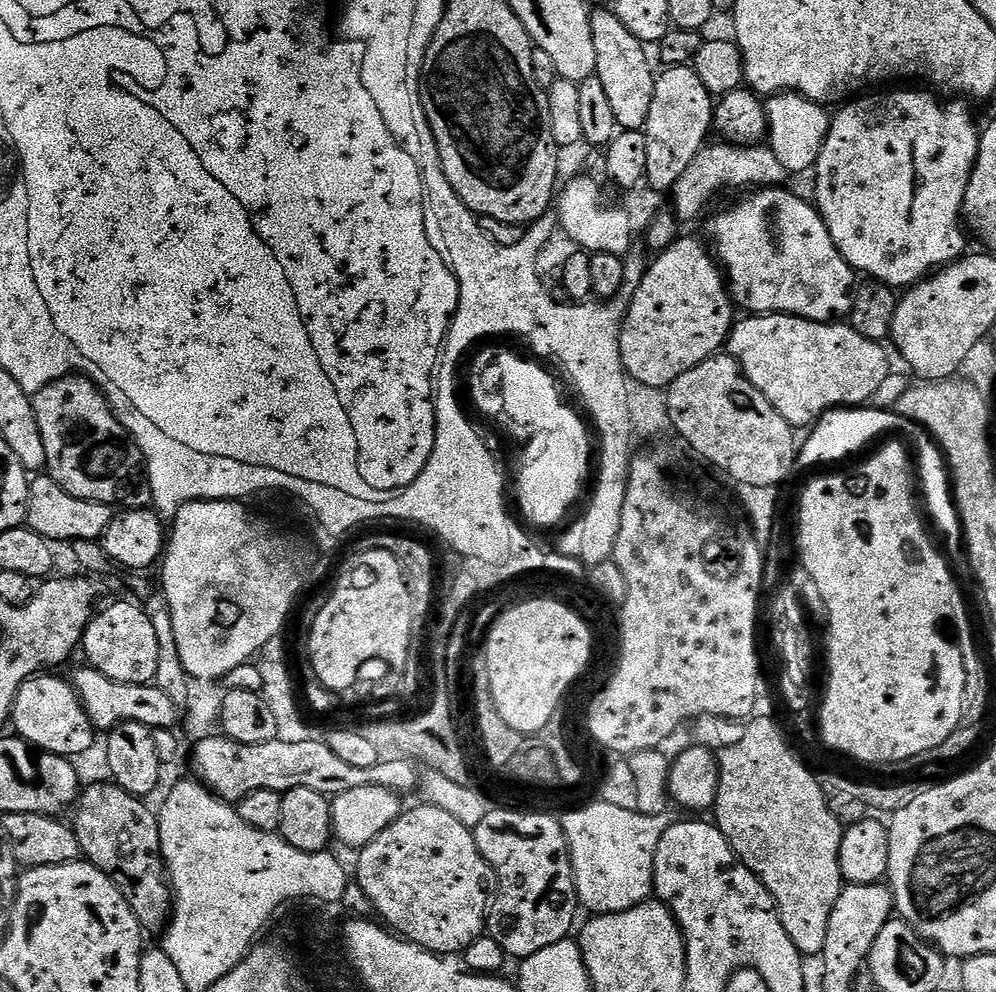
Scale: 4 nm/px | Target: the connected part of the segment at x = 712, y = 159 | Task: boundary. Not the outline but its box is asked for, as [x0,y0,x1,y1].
[670,142,786,221]

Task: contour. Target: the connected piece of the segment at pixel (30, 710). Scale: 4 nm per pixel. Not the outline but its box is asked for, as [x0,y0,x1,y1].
[10,674,98,758]

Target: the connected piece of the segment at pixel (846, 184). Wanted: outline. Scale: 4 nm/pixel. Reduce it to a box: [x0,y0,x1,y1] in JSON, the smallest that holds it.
[814,92,980,290]

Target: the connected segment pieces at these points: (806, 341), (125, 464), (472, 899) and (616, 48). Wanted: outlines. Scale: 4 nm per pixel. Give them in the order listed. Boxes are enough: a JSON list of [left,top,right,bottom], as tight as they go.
[[726,314,890,429],[32,374,142,504],[354,803,490,958],[590,7,656,132]]

